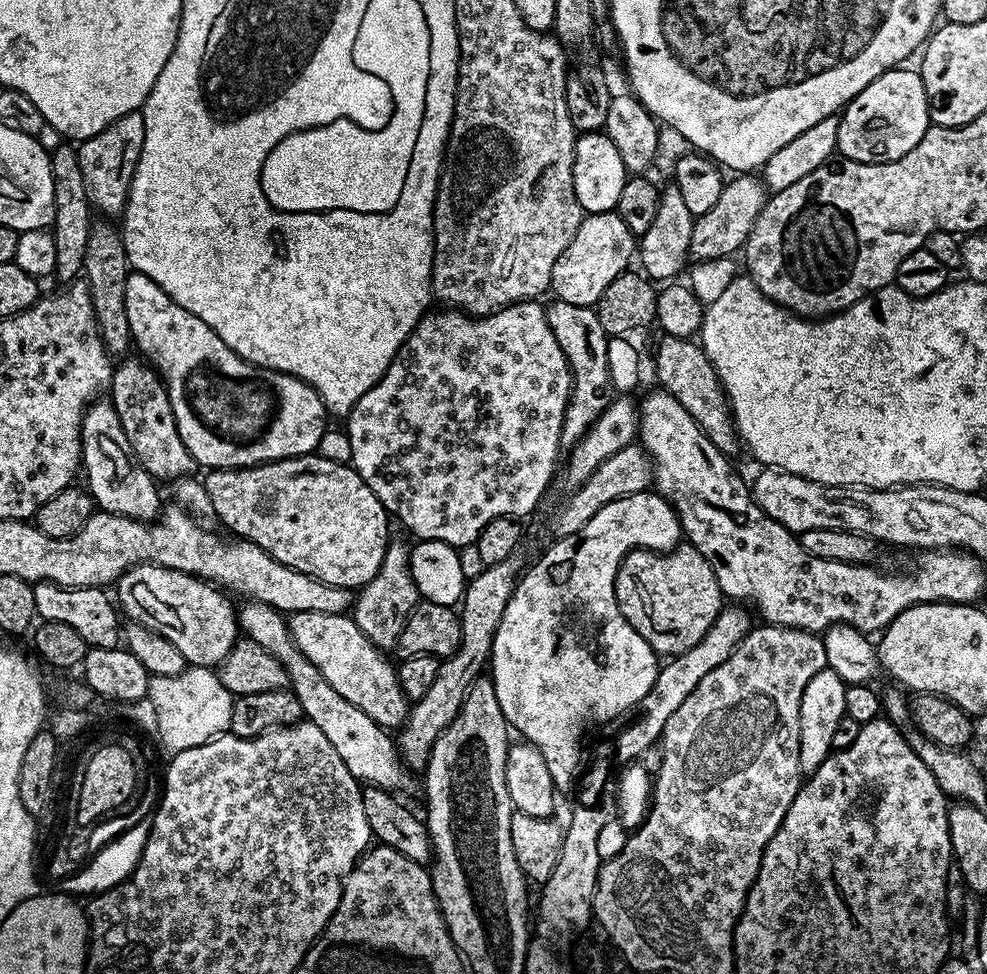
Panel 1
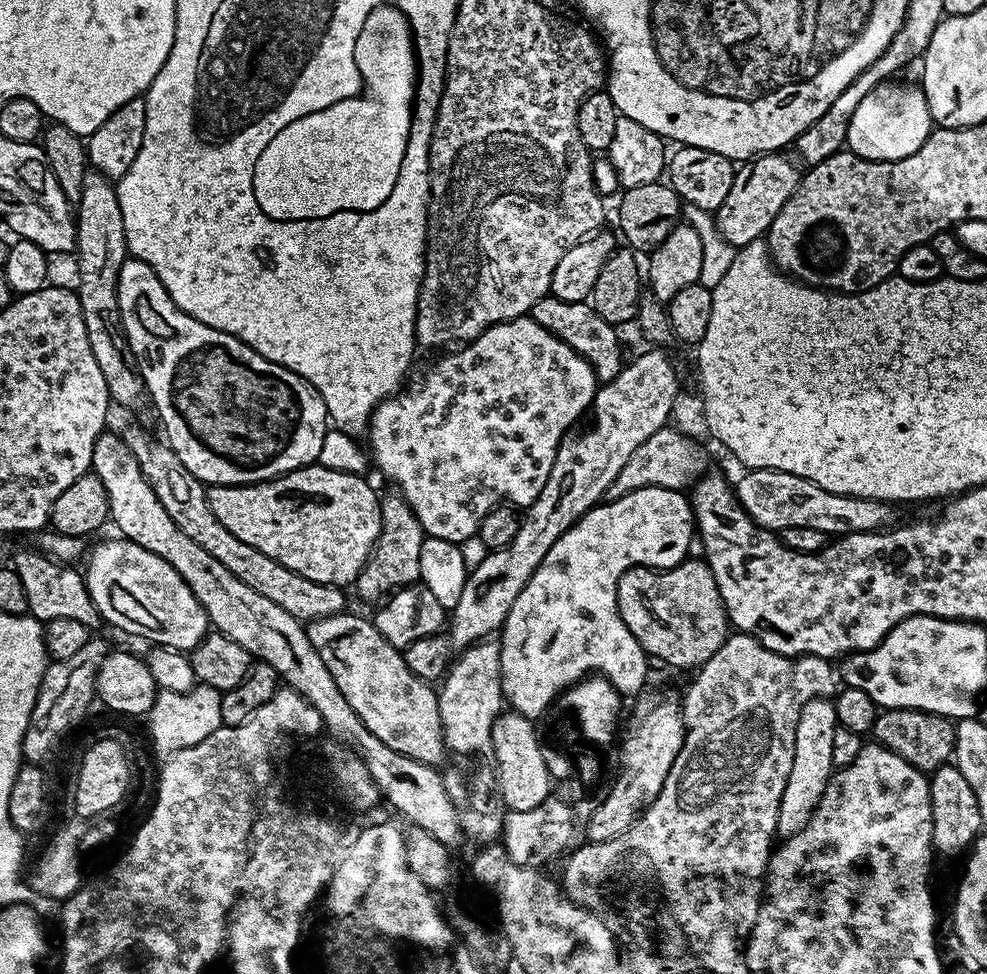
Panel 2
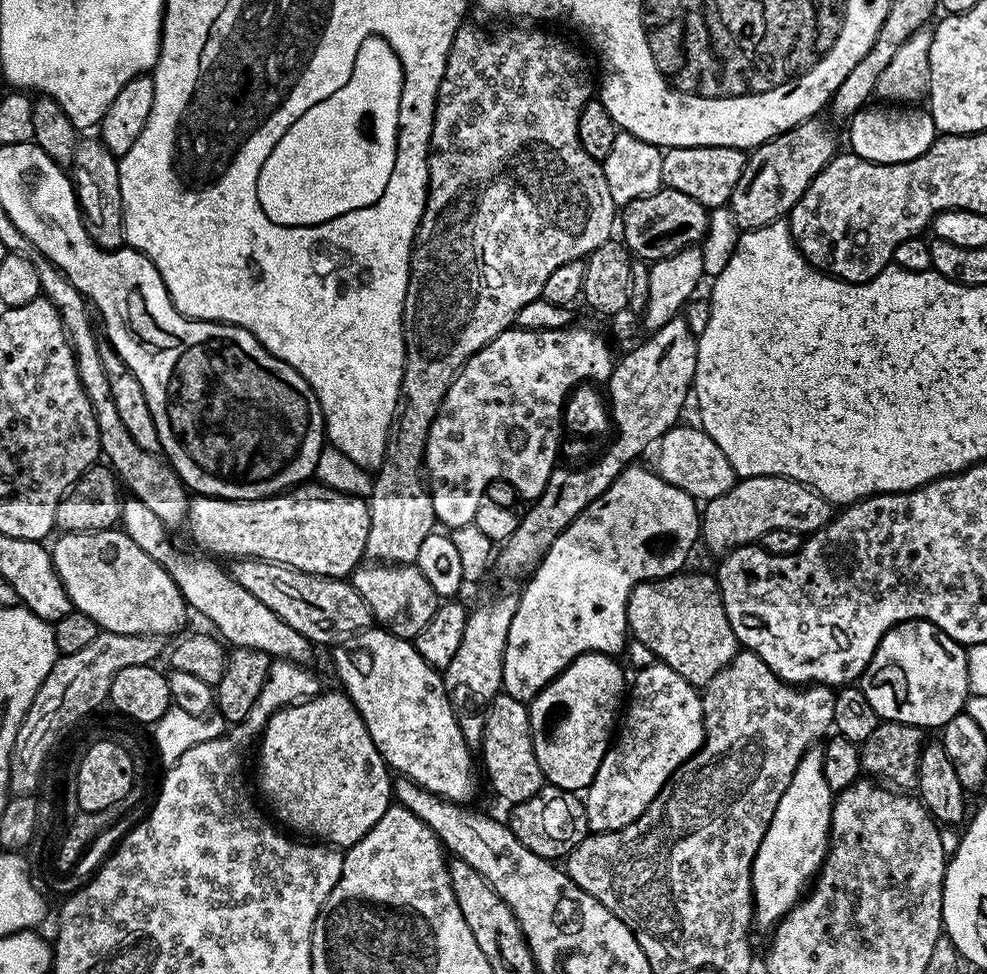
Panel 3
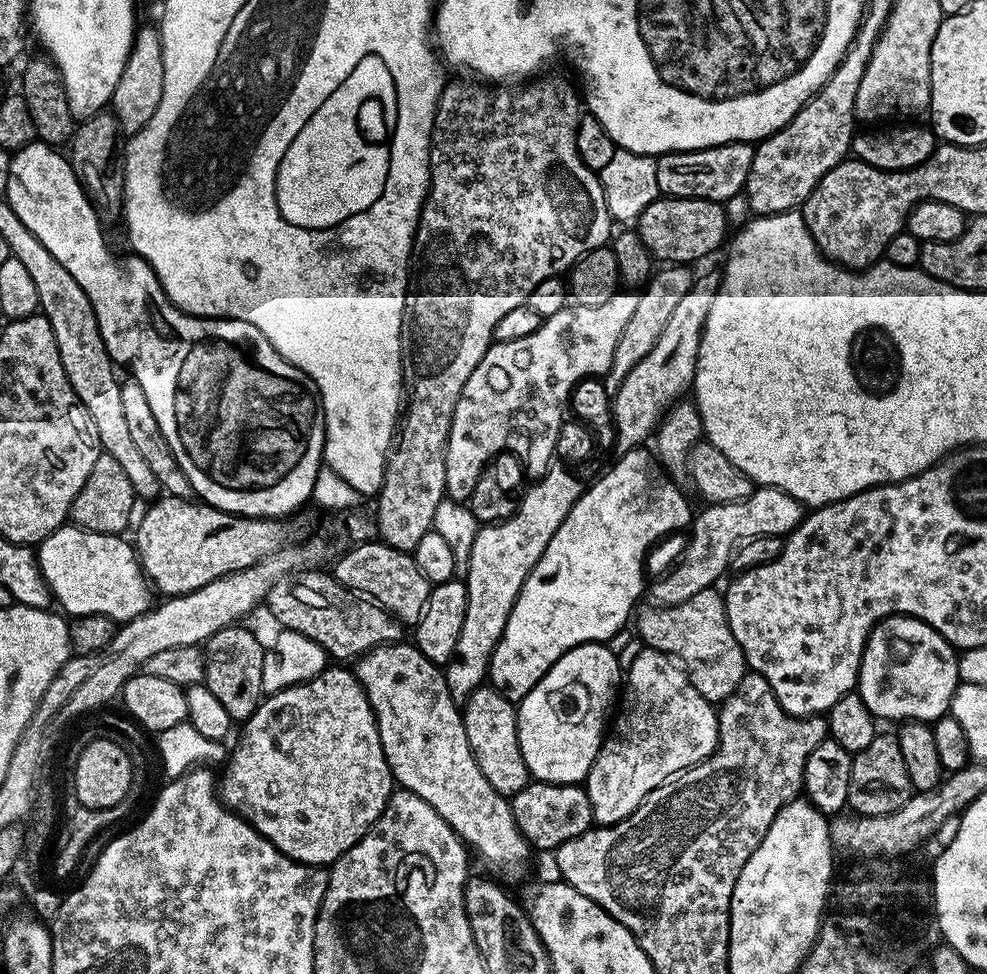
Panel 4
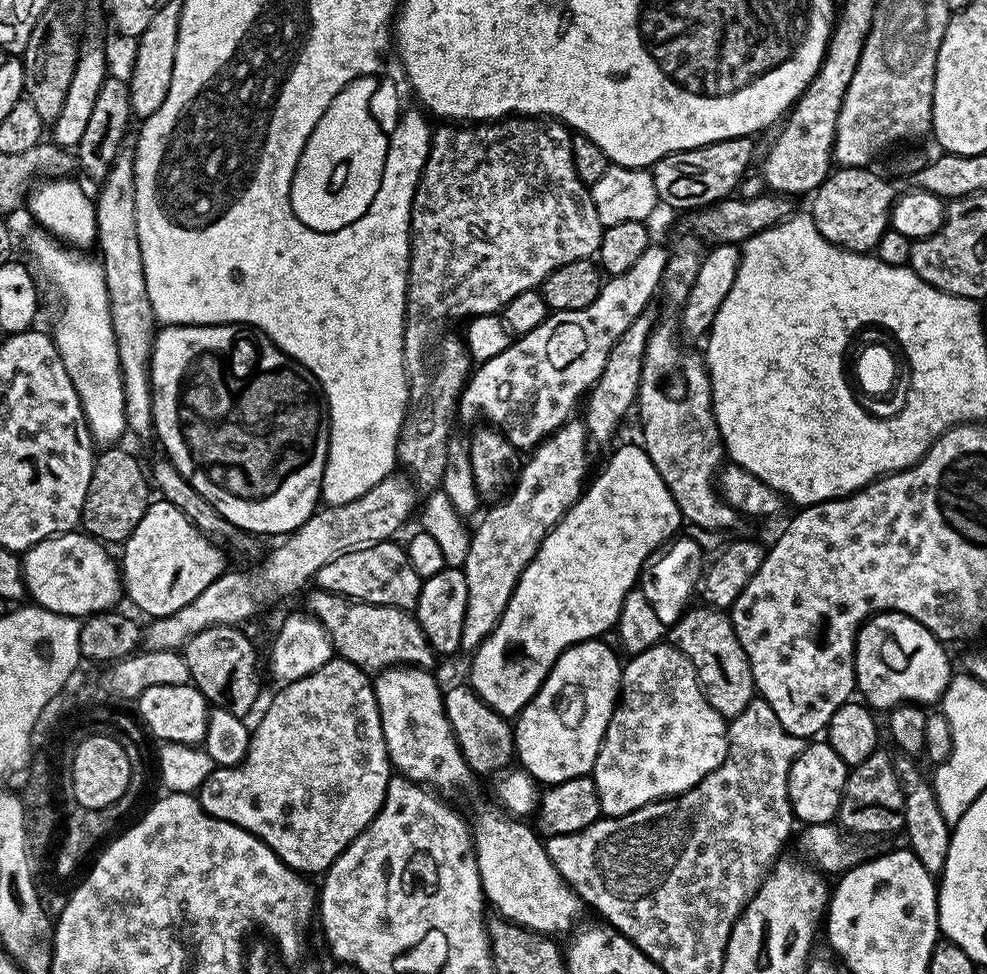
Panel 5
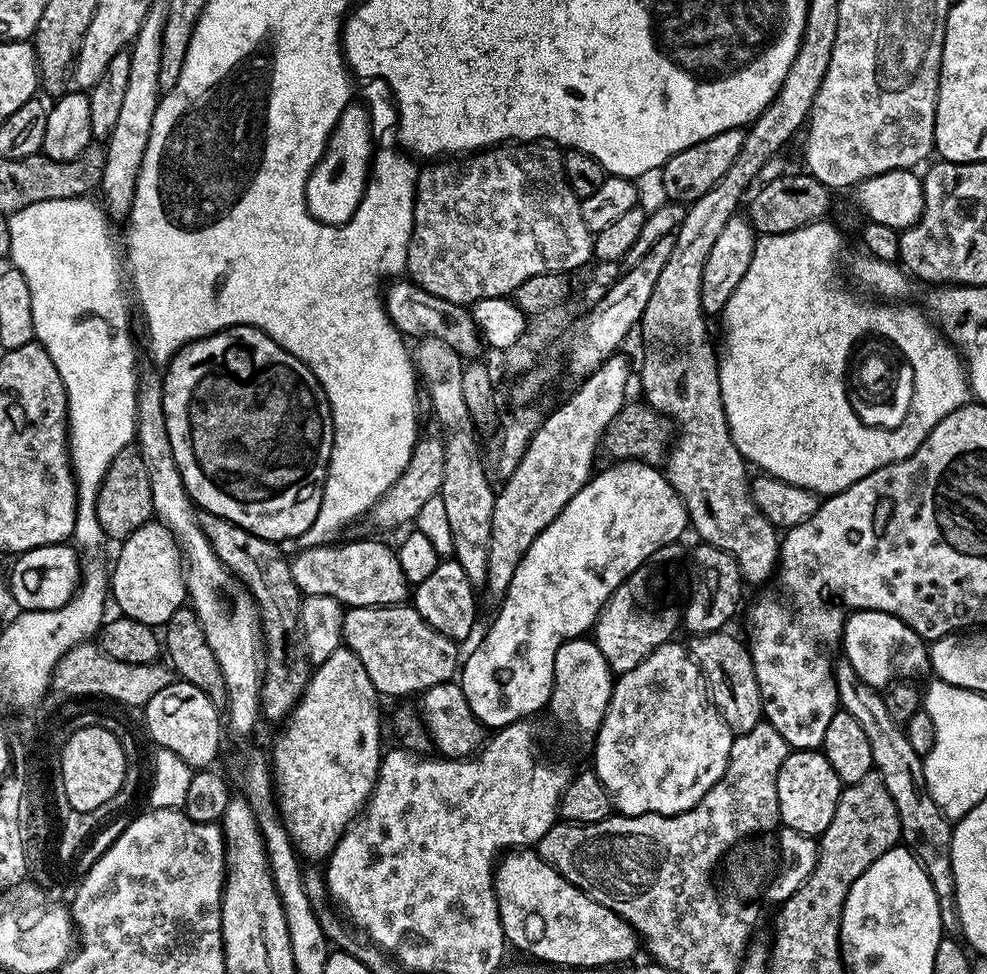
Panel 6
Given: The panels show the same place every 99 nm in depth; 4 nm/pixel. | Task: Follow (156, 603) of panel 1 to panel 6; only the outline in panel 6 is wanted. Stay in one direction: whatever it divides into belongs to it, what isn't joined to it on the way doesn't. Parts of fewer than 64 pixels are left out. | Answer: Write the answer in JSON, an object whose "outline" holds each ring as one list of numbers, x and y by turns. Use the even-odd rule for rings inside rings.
{"outline":[[71,543,47,544,29,552,21,552,12,564,12,577,8,584,12,587,12,600,17,609,26,612,58,610,72,600,80,586,82,575,81,557,76,557,77,549]]}

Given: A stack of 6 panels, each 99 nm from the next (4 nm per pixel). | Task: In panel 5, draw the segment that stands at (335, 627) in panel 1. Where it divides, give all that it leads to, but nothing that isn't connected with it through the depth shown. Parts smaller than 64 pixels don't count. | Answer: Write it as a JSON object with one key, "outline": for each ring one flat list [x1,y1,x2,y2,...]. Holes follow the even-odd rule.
{"outline":[[393,666,385,668,375,677,374,687,378,710,382,718,382,734,386,742,388,759,391,760,393,769,405,780,414,780,421,786,439,790,441,793,456,792,474,779,474,773,468,767,466,758,456,741,456,735,452,732,450,722,446,718,444,692,439,682,431,676,432,674,427,668],[492,804,478,805,476,813,470,816,472,846,476,849,485,901,491,907,493,904,503,919,530,932,539,932,549,938,559,937,559,932,571,933,577,927,576,919,582,909,580,895,560,877,537,829]]}

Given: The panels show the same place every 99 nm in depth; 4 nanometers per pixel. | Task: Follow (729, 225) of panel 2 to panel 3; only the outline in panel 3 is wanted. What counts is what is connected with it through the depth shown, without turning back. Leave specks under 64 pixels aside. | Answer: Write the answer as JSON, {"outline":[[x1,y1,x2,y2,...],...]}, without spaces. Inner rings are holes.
{"outline":[[819,118,804,120,790,130,777,134,767,144,751,149,744,162,742,178,738,178,738,186,734,186,730,201,737,229,761,228,787,217,813,178,832,161,837,152,831,130]]}

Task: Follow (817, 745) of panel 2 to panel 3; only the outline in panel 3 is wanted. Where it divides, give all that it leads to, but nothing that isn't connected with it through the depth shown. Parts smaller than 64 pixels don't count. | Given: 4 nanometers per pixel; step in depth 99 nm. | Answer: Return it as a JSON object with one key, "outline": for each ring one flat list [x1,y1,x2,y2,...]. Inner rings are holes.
{"outline":[[813,746,804,751,804,757,794,770,794,778,790,778,790,786,786,786,786,794,778,798,778,810,774,810,774,818,770,818,770,826,762,838,762,846,758,846,758,854,752,863,754,920,757,925,768,928,767,930,775,929,781,918,805,895,806,889,813,883,824,857,828,854,834,794,830,786,826,786,826,774,822,772,823,760,823,747]]}

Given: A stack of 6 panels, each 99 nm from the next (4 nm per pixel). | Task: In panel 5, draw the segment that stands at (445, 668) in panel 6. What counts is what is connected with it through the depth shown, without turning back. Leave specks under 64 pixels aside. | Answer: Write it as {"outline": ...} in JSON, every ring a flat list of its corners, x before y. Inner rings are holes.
{"outline":[[312,590,308,594,307,611,332,639,335,655,339,659,354,662,354,666,369,674,379,674,385,668,393,666,427,669,433,667,432,647,411,611,381,604,367,604,361,600,350,600,346,596,323,590]]}

